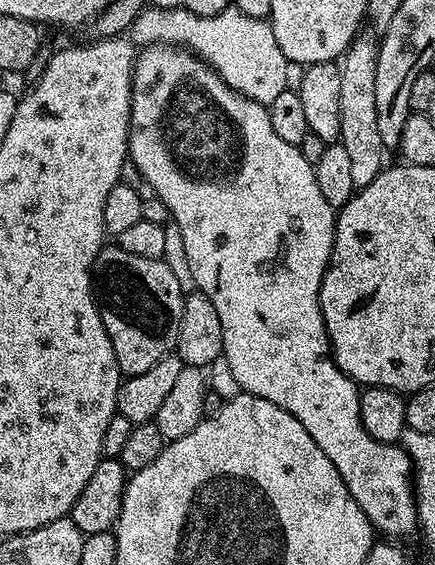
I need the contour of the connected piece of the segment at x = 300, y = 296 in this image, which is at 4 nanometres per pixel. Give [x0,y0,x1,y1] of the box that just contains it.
[128,43,418,537]

